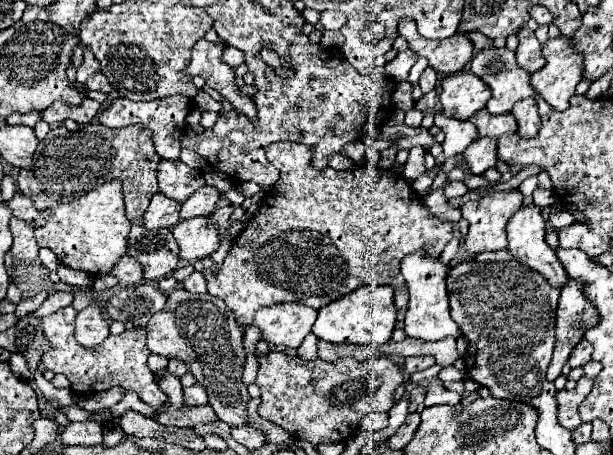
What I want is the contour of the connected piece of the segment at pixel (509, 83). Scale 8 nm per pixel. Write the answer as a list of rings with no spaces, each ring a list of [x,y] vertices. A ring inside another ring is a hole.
[[[489,46],[481,50],[471,62],[471,72],[493,92],[493,98],[487,102],[491,114],[507,114],[515,102],[533,96],[533,90],[529,88],[531,74],[517,68],[515,52],[507,48]]]

